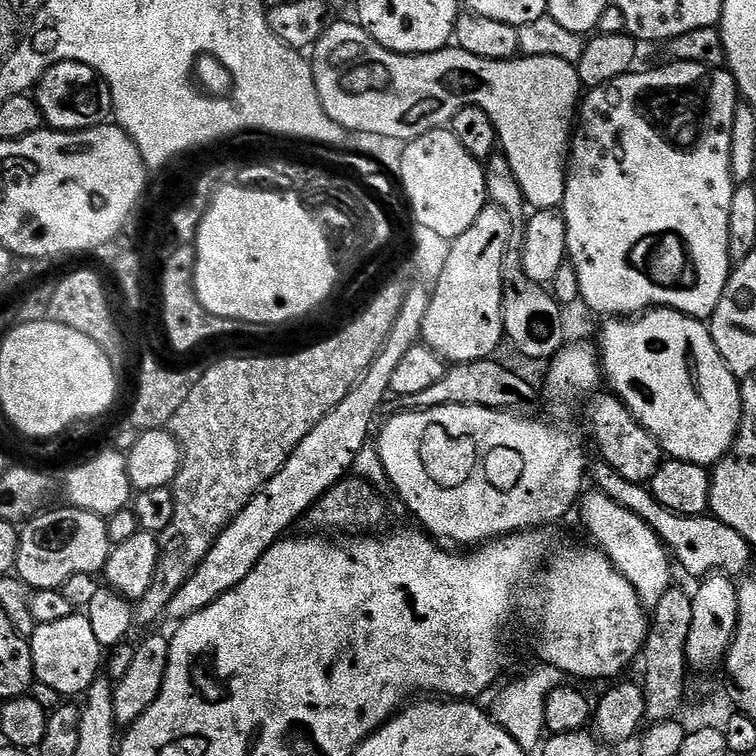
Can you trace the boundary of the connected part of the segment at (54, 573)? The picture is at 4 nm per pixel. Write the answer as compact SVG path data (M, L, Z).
M63 507L53 512L41 511L19 529L20 545L14 572L29 589L60 589L66 578L74 578L74 574L103 573L104 563L112 553L114 546L108 537L105 517L81 508Z

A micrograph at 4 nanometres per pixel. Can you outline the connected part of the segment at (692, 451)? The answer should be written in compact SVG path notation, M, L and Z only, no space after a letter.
M653 308L631 318L608 318L598 339L602 376L607 387L638 418L664 449L665 457L687 464L714 466L732 448L742 418L741 381L722 362L709 325L673 308Z

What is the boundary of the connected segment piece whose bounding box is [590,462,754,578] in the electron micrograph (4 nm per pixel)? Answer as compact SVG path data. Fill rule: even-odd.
M600 462L597 463L597 468L593 470L591 469L590 476L592 479L592 476L594 479L596 479L595 487L599 489L599 491L606 493L610 498L614 498L614 502L618 502L618 506L626 506L626 510L630 510L634 514L638 514L638 518L642 518L646 523L651 526L655 530L655 532L658 534L658 538L660 541L662 541L663 544L665 544L666 547L668 547L669 553L674 557L675 563L677 565L680 564L682 567L685 568L686 571L689 572L690 575L696 576L695 578L703 578L709 574L716 573L716 574L727 574L733 578L739 577L741 574L739 572L744 572L747 570L748 567L752 564L752 556L754 556L754 549L752 549L749 544L746 542L746 538L742 538L742 534L738 534L738 530L730 530L730 526L726 526L726 522L722 522L721 520L716 519L715 516L711 514L705 514L702 516L683 516L682 514L678 514L677 512L672 512L670 509L668 509L666 506L662 506L659 504L652 496L651 491L645 485L643 484L635 484L634 482L626 482L626 478L622 478L622 474L618 474L615 472L614 469L611 468L610 465Z

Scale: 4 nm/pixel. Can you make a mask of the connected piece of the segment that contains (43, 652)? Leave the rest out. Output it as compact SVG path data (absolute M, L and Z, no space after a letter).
M74 614L70 618L62 618L62 622L37 624L30 637L30 643L35 679L52 687L61 697L79 697L87 692L89 686L101 675L102 649L98 638L94 638L94 630L87 615Z

